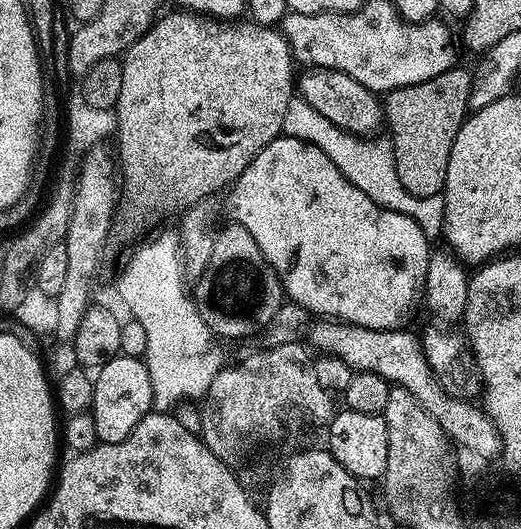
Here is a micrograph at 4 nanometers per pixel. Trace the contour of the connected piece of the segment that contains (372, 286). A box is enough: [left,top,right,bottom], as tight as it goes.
[228,134,431,331]

